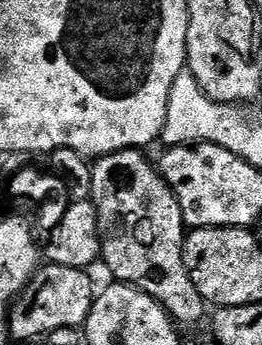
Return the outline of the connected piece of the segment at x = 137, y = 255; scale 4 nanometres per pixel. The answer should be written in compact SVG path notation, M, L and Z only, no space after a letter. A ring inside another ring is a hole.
M140 149L115 151L109 155L99 156L92 163L90 202L95 205L98 213L102 263L108 266L113 280L129 283L131 287L142 289L142 293L157 299L177 324L200 323L204 319L206 304L202 293L194 289L194 281L190 281L184 264L184 236L186 234L184 214L178 205L178 197L160 176L157 164L153 160L151 163L144 155L147 154Z

